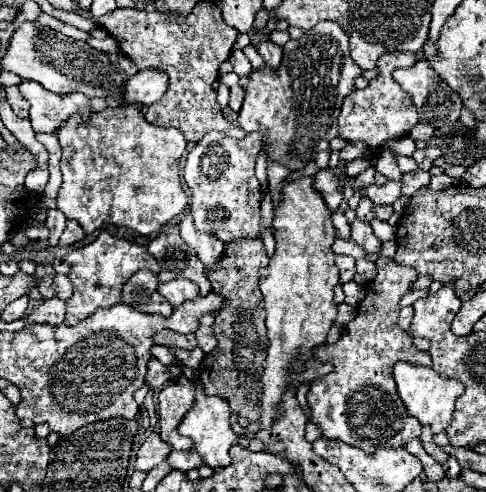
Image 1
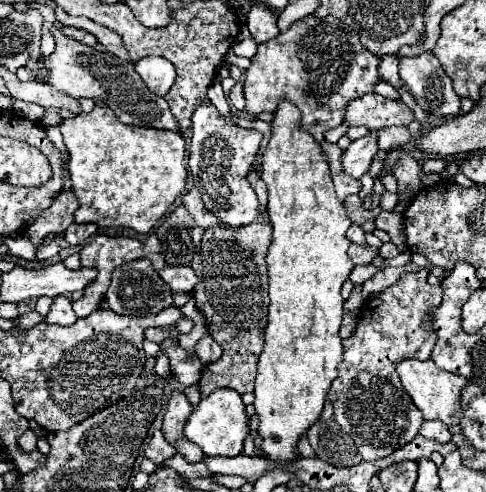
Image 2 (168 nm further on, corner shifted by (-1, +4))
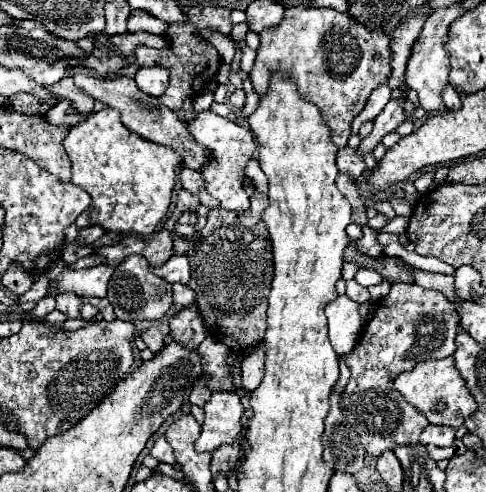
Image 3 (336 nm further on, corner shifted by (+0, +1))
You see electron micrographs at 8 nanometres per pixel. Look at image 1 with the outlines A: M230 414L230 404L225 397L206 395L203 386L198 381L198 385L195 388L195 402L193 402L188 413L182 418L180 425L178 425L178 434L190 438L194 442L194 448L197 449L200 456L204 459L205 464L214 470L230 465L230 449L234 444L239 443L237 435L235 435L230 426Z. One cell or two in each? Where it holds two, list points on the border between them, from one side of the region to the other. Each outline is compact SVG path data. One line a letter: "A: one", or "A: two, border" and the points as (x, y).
A: one

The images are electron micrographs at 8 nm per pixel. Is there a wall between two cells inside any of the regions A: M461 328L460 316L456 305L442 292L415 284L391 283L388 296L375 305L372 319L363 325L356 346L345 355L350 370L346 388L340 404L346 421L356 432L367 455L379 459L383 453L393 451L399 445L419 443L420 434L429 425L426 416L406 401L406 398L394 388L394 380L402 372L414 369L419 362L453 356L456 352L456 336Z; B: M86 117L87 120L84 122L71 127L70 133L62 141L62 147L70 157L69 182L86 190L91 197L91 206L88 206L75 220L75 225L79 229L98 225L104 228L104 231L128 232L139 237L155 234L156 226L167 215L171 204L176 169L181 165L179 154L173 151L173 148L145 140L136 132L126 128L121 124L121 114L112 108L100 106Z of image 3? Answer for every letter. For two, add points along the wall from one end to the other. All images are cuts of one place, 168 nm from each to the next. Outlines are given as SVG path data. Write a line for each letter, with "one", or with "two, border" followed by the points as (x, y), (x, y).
A: one
B: one

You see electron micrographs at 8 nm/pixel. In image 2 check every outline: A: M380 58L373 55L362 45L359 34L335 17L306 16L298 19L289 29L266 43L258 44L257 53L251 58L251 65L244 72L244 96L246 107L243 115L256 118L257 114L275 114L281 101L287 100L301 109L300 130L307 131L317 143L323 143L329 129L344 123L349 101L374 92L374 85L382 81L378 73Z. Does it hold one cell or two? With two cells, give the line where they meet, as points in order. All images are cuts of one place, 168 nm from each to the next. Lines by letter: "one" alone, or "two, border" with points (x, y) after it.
A: one

